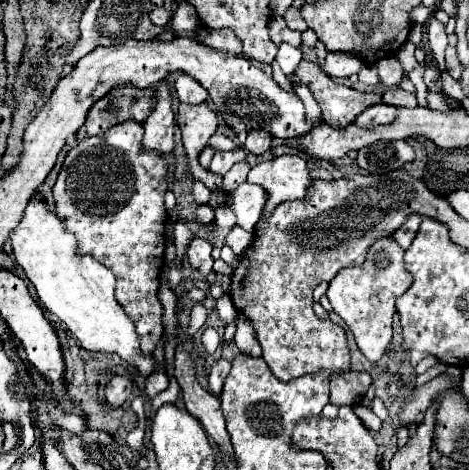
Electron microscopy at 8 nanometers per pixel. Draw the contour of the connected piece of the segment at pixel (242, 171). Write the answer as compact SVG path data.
M237 162L225 176L223 176L223 190L225 192L233 192L239 184L243 184L245 182L245 178L247 178L247 172L249 172L249 164L247 162Z

